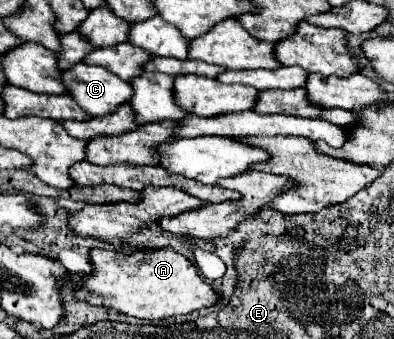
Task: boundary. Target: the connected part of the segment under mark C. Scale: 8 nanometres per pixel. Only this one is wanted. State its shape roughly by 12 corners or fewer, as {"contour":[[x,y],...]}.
{"contour":[[100,66],[62,72],[66,92],[92,116],[130,100],[130,84]]}

